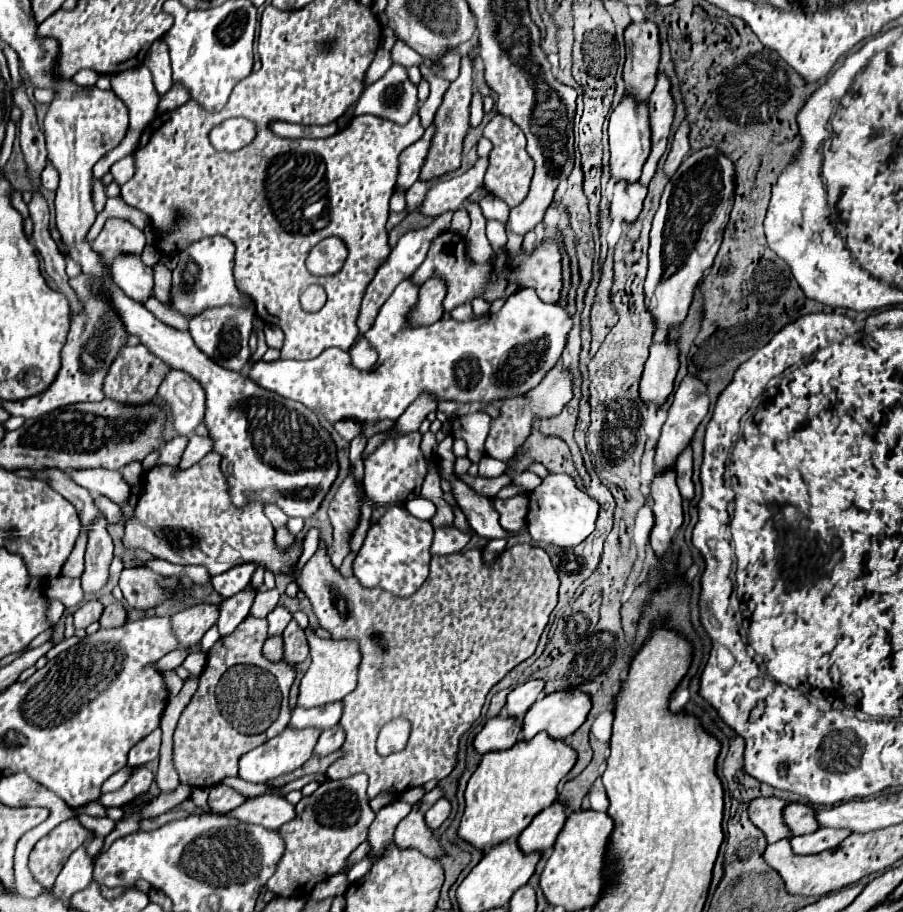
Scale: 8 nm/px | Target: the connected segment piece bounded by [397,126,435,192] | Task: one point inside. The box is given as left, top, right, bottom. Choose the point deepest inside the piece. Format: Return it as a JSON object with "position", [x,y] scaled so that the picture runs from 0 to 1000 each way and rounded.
{"position":[456,174]}

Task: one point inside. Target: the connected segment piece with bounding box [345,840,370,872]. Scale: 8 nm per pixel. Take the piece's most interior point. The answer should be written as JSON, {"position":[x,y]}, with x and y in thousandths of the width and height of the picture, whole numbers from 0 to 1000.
{"position":[402,931]}

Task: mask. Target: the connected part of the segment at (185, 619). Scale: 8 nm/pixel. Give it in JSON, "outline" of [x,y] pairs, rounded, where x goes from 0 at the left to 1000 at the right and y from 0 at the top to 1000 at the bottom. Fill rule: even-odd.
{"outline":[[[218,662],[209,664],[189,675],[192,691],[196,693],[200,711],[214,711],[225,695],[240,684],[243,662]]]}

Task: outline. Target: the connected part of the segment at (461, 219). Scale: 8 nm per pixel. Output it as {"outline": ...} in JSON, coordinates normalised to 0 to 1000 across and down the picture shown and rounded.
{"outline":[[[511,228],[511,230],[506,230],[506,232],[502,235],[499,254],[502,254],[502,257],[508,257],[508,259],[515,259],[515,257],[517,257],[517,252],[519,252],[519,246],[522,246],[519,235],[517,235],[517,230],[515,230],[515,228]]]}

